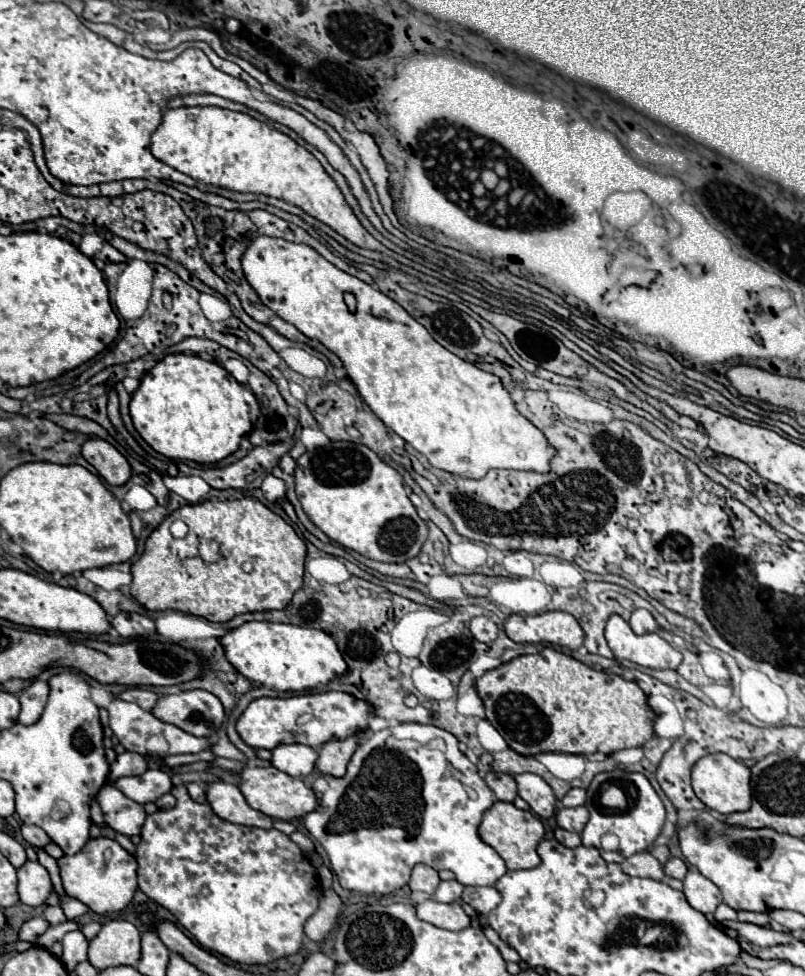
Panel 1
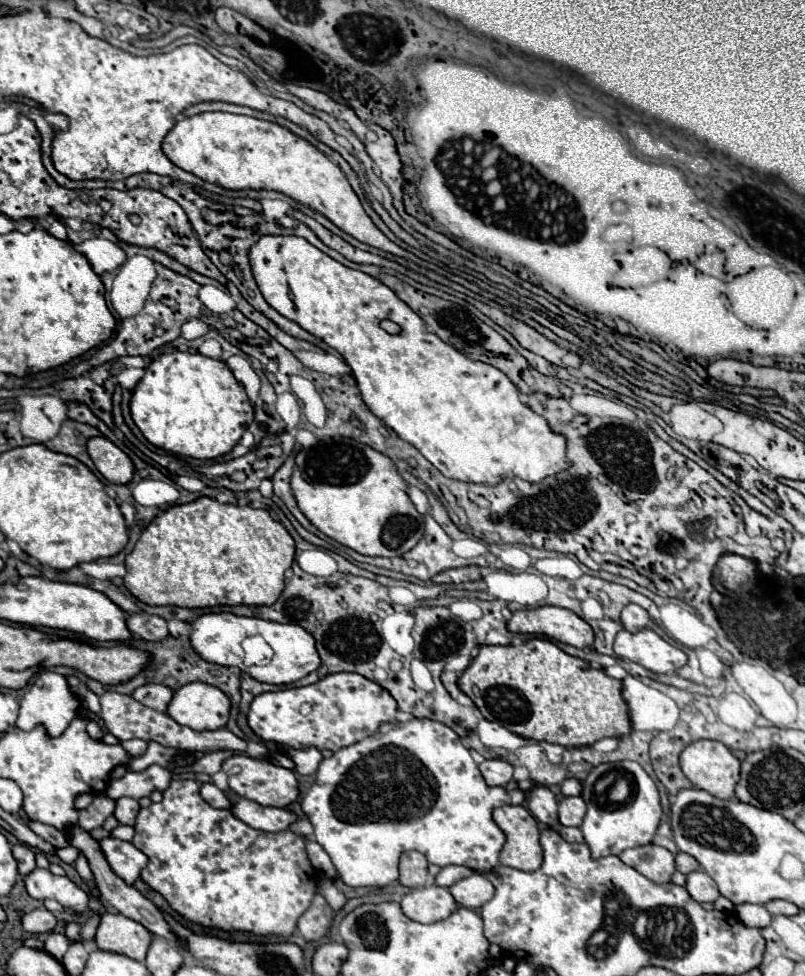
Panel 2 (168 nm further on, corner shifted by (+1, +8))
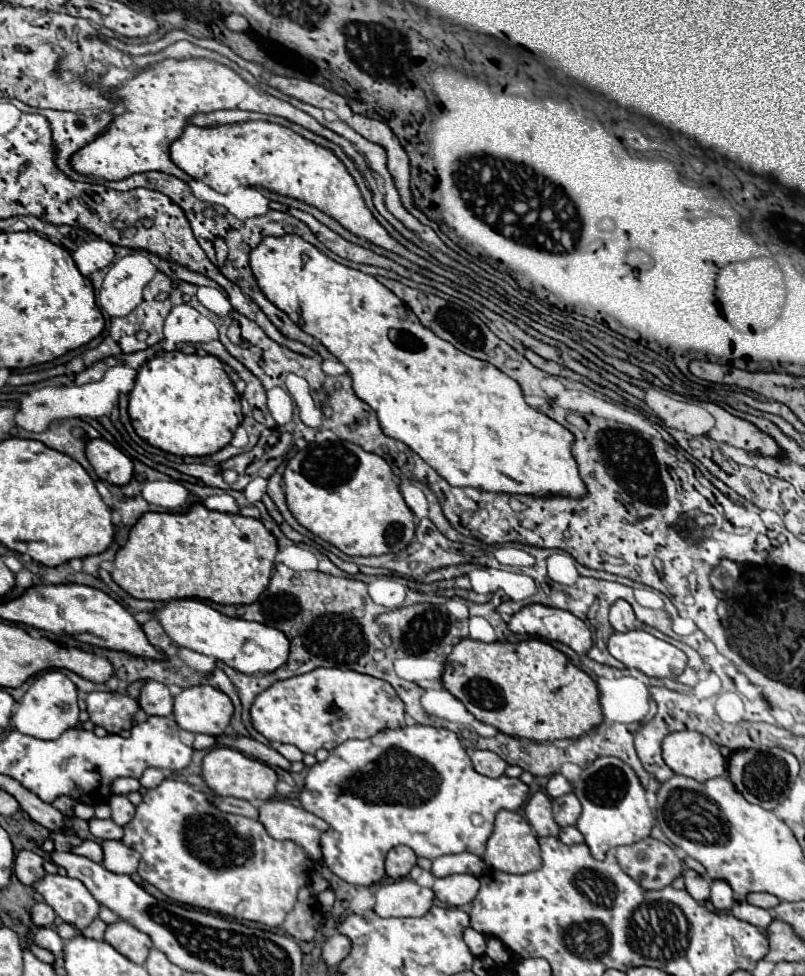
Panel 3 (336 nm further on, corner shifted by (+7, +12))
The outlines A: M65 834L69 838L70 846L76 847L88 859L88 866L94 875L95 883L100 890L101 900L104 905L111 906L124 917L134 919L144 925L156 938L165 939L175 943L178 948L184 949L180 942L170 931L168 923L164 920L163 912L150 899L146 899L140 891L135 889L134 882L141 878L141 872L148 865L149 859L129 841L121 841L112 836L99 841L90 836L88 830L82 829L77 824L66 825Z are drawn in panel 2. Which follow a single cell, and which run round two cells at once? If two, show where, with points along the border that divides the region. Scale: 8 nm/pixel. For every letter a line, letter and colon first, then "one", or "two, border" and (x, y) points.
A: two, border (99, 841), (99, 847), (108, 865), (124, 881), (133, 886)

